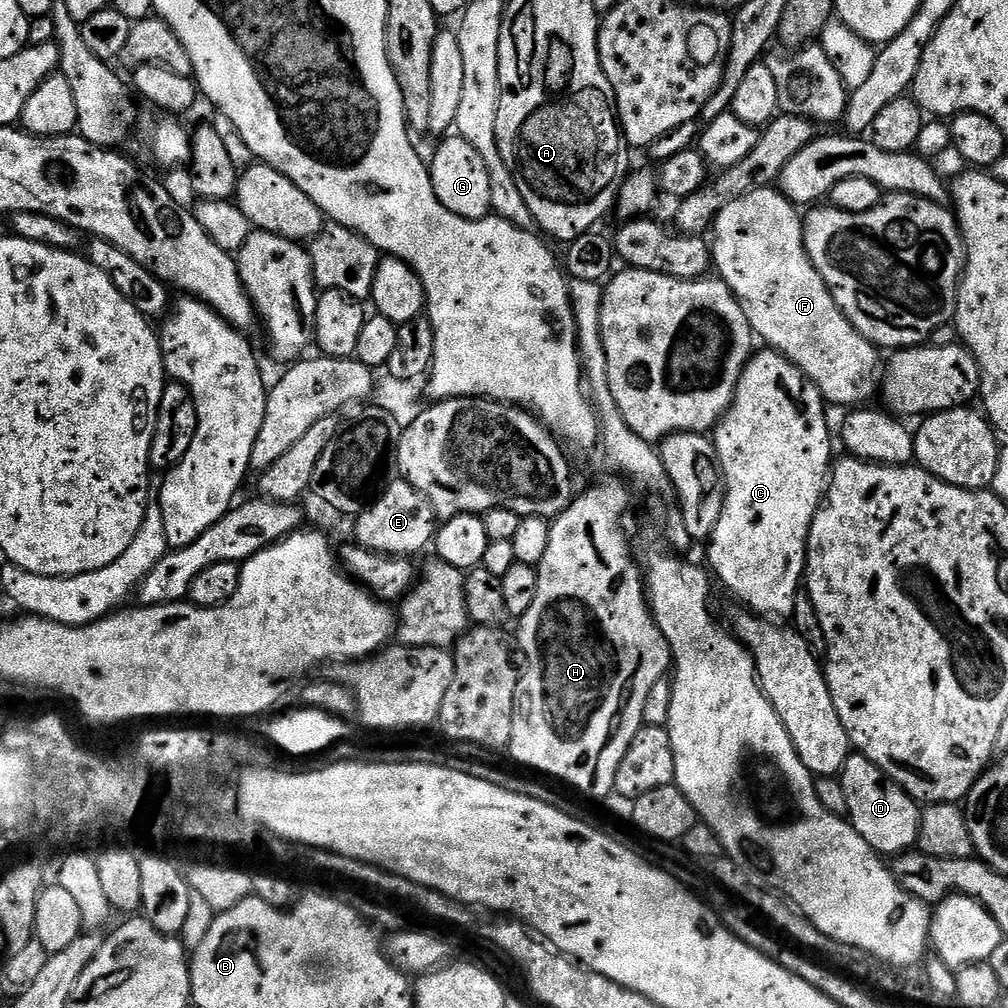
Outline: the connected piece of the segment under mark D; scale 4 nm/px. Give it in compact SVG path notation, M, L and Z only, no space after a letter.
M859 754L849 755L838 778L842 782L842 790L846 790L847 819L852 829L875 852L895 858L900 853L917 847L920 839L921 805L899 784L895 784L878 765L870 762L870 758Z

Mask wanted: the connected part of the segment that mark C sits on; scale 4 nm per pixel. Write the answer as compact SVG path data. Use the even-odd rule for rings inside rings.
M775 350L757 351L752 359L744 367L742 378L736 387L736 393L732 399L732 404L728 407L728 412L714 429L714 443L716 453L720 459L720 472L724 475L724 505L722 514L718 518L718 526L714 526L712 539L707 541L708 564L707 567L714 573L715 579L725 584L738 599L744 603L745 609L759 614L764 618L780 618L776 616L791 617L794 610L797 592L801 591L802 581L806 576L806 565L808 563L808 535L810 526L814 522L814 514L818 510L821 498L824 497L824 490L828 486L830 469L834 464L832 456L832 436L828 433L828 416L824 413L826 401L820 395L819 390L812 385L811 380L805 376L803 370L797 364L792 364L785 356L781 356Z

